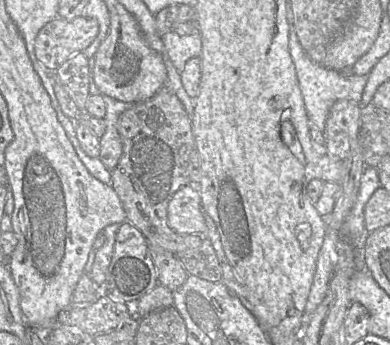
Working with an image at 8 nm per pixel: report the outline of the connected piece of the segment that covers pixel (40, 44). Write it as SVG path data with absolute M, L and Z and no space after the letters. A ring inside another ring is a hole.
M55 17L36 36L35 55L46 69L55 71L70 57L82 53L94 41L98 32L99 24L95 18Z

